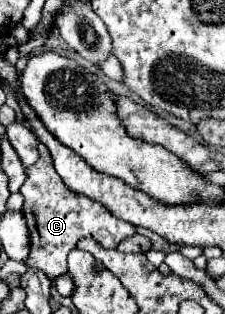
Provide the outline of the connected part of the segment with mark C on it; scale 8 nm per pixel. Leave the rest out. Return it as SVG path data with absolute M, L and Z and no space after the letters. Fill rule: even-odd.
M39 142L39 154L41 154L39 160L25 170L27 180L21 186L21 194L25 198L23 216L27 218L27 228L31 234L31 252L29 252L29 258L25 260L25 264L29 268L43 270L51 280L55 280L57 276L67 272L67 254L75 248L75 244L83 236L95 238L105 248L117 248L117 244L123 238L135 234L135 226L131 226L129 222L117 220L99 202L69 190L63 184L61 176L55 172L47 146L41 142ZM79 224L89 224L89 226L79 228Z

